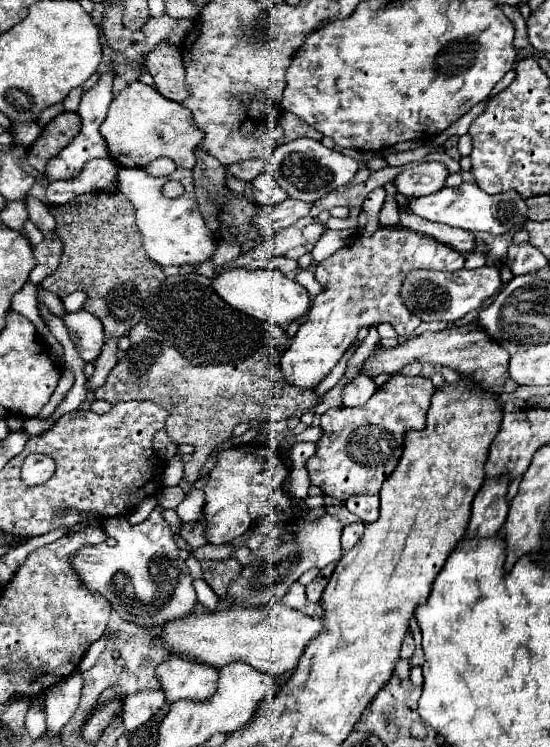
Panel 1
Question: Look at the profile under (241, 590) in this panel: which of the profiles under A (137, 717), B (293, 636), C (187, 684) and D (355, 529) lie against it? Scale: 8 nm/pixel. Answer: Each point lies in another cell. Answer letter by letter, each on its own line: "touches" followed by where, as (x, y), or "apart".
A: apart
B: touches (252, 606)
C: apart
D: touches (340, 540)

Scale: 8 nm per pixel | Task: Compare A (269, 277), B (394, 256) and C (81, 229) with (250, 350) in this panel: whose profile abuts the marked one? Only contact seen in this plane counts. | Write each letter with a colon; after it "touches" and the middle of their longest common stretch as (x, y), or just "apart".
A: touches (235, 307)
B: touches (292, 384)
C: touches (143, 306)

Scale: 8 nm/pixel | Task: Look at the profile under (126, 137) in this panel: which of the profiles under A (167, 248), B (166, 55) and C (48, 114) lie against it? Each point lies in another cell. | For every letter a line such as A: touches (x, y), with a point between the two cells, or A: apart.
A: touches (130, 167)
B: touches (165, 96)
C: apart

